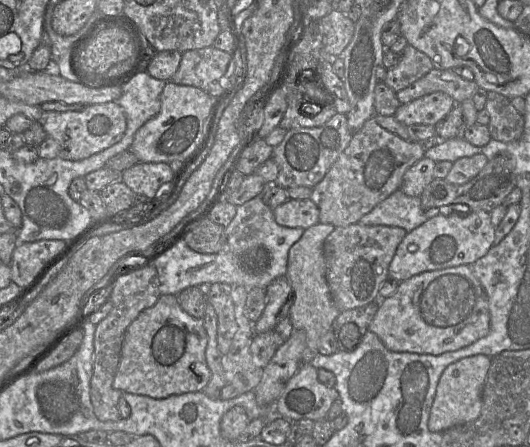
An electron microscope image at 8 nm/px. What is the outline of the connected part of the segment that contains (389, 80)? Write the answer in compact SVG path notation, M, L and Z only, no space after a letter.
M410 44L404 48L399 63L388 69L384 83L395 93L410 86L434 68L431 59Z

